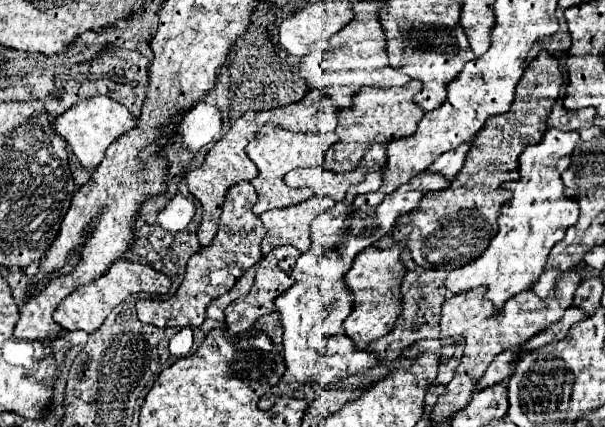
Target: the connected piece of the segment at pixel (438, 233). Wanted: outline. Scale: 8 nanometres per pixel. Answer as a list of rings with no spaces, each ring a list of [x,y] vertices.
[[[543,50],[526,66],[518,86],[516,100],[510,112],[492,116],[486,126],[474,136],[466,162],[454,182],[440,192],[422,198],[416,212],[398,218],[392,238],[404,242],[418,266],[426,270],[452,270],[478,258],[496,234],[496,218],[500,206],[512,196],[502,184],[518,180],[518,156],[524,146],[538,144],[546,132],[546,118],[558,99],[562,72],[555,56]]]

